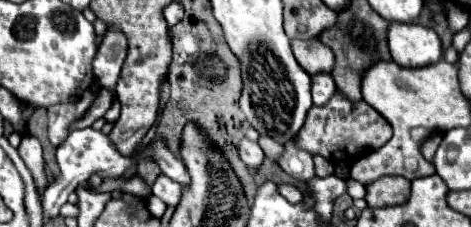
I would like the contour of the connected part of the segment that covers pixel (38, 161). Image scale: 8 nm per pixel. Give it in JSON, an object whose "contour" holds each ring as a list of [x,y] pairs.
{"contour":[[[22,137],[22,143],[18,145],[18,155],[24,159],[26,167],[30,169],[32,177],[34,177],[34,185],[38,191],[40,201],[44,199],[44,191],[48,189],[48,179],[46,179],[46,163],[42,157],[42,145],[36,137]]]}

